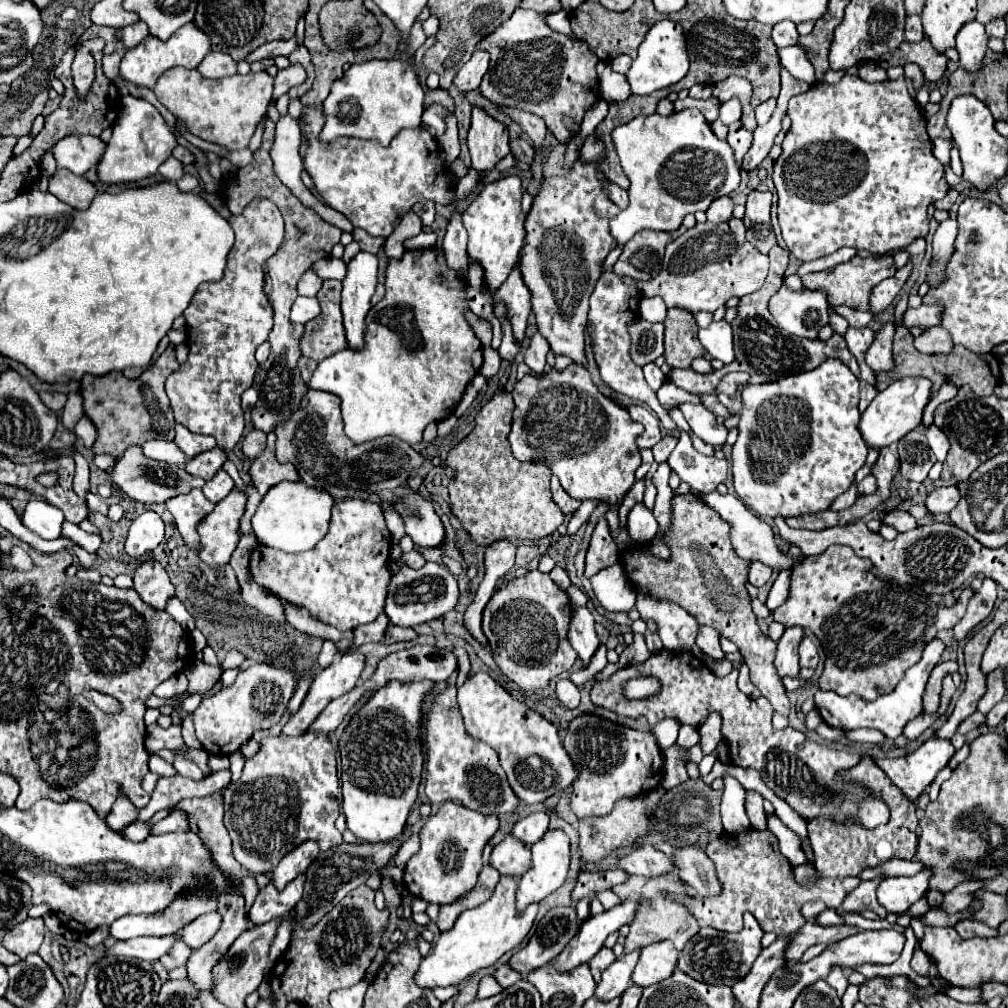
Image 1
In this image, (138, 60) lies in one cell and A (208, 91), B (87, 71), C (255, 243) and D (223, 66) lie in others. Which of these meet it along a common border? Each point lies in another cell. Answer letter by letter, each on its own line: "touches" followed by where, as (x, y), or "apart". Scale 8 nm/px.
A: touches (172, 68)
B: apart
C: apart
D: touches (203, 59)

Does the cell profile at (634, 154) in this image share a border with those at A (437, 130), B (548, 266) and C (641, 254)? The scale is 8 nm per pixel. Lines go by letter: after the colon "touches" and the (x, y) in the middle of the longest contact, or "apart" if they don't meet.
A: apart
B: touches (609, 228)
C: touches (652, 229)

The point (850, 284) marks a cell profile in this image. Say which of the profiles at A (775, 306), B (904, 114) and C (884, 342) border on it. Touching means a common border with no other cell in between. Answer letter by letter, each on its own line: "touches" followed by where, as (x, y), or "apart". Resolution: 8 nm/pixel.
A: touches (819, 288)
B: touches (881, 254)
C: apart

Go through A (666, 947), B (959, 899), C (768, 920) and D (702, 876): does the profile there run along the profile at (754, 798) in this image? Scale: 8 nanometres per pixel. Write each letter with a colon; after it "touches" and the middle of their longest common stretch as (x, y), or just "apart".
A: apart
B: apart
C: touches (758, 829)
D: apart

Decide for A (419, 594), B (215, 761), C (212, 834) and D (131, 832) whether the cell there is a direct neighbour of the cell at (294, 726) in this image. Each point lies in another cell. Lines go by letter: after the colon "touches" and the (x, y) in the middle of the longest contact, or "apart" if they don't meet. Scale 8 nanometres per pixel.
A: apart
B: apart
C: apart
D: apart

